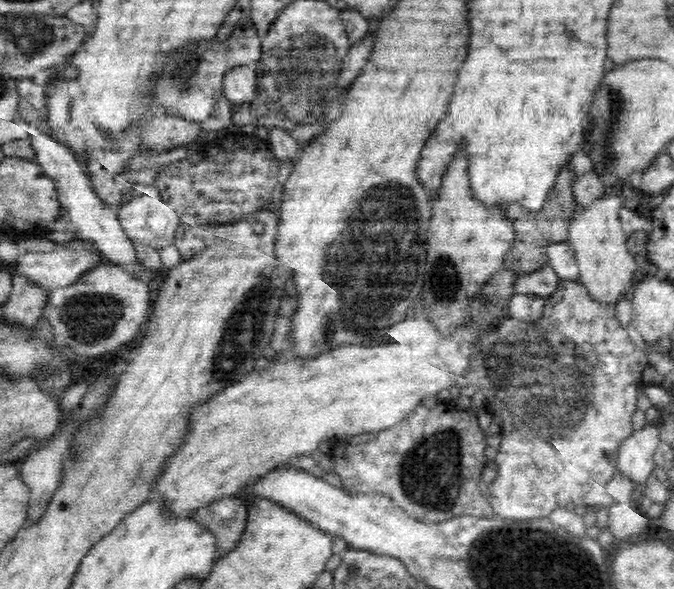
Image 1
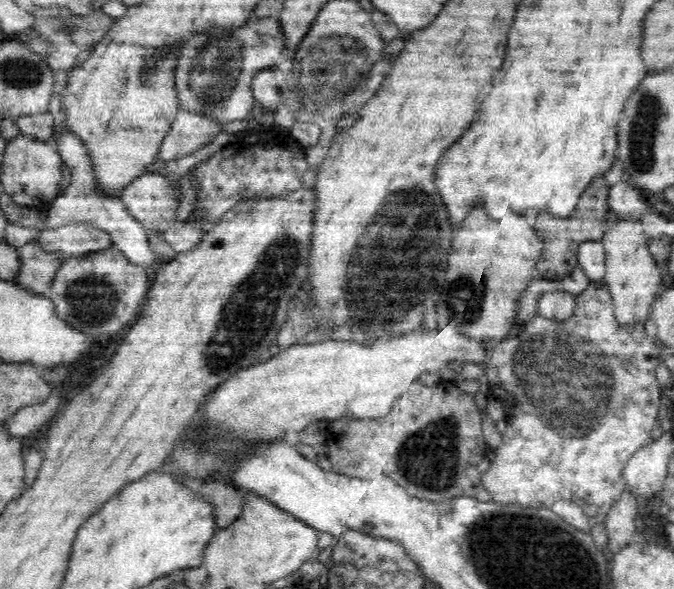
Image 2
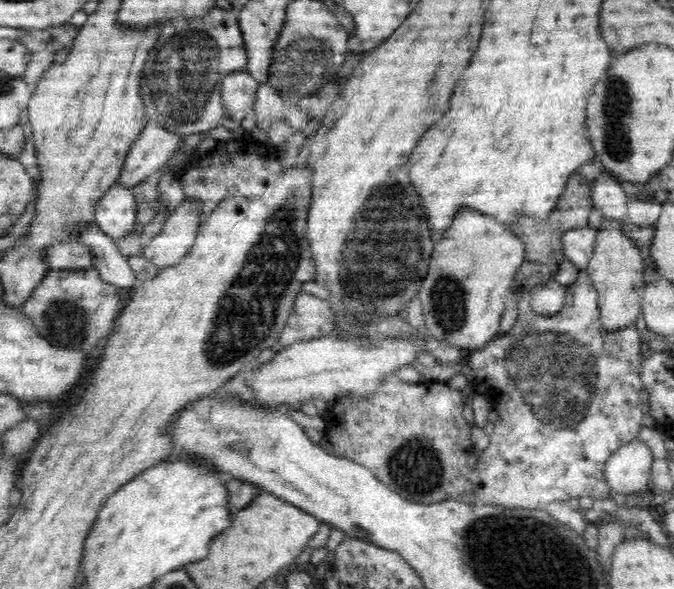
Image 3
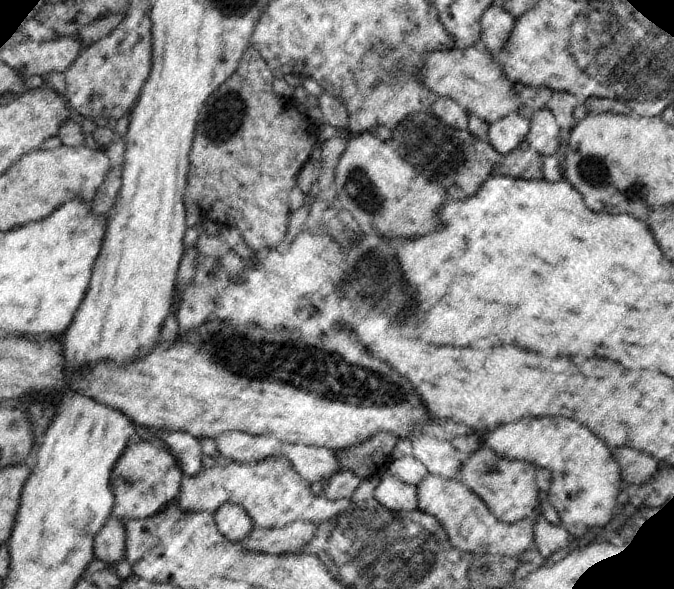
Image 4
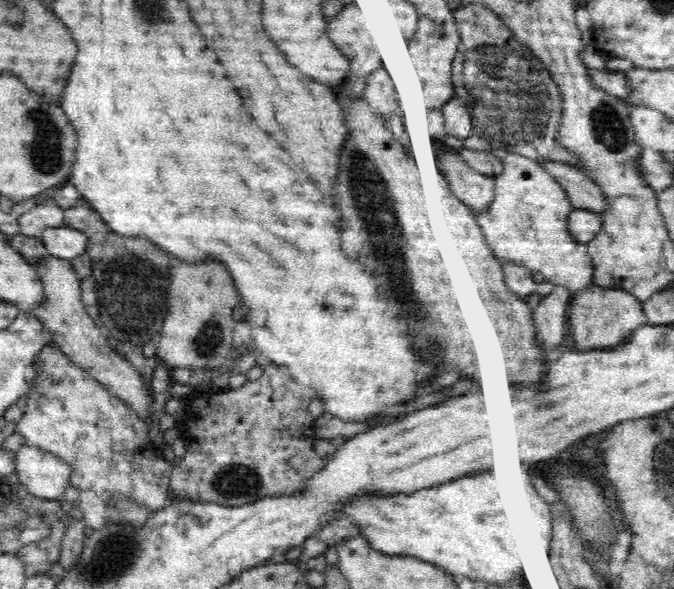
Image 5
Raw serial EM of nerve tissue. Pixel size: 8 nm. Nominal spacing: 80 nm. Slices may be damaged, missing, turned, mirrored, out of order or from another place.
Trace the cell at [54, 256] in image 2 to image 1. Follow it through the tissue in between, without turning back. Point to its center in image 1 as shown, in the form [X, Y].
[28, 301]

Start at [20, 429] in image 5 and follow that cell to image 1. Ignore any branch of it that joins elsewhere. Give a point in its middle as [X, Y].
[559, 394]

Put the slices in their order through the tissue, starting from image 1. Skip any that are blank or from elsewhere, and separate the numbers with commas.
1, 2, 3, 4, 5

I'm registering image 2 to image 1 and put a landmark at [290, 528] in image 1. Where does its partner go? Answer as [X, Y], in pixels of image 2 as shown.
[282, 517]

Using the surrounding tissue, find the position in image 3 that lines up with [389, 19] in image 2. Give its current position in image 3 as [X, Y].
[356, 22]

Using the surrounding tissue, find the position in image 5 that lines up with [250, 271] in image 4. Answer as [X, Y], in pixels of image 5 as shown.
[338, 373]

